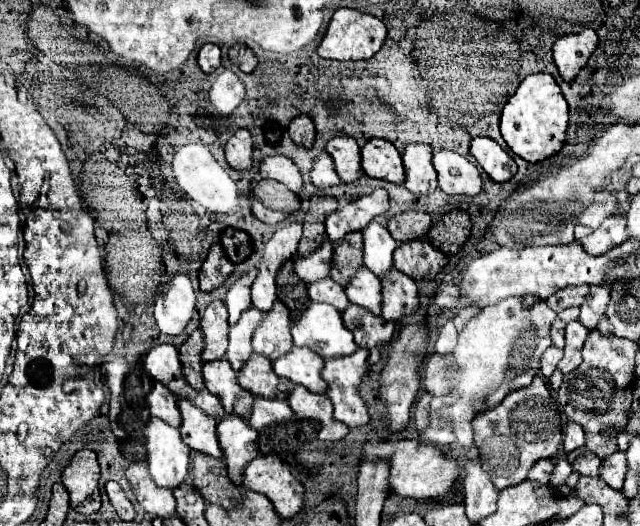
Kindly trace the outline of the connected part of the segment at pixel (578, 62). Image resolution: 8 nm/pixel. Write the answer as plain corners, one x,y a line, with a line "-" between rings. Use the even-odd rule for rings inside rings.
585,28
579,34
565,34
553,44
553,60
563,80
573,80
577,72
585,66
587,58
597,48
597,34
591,28

